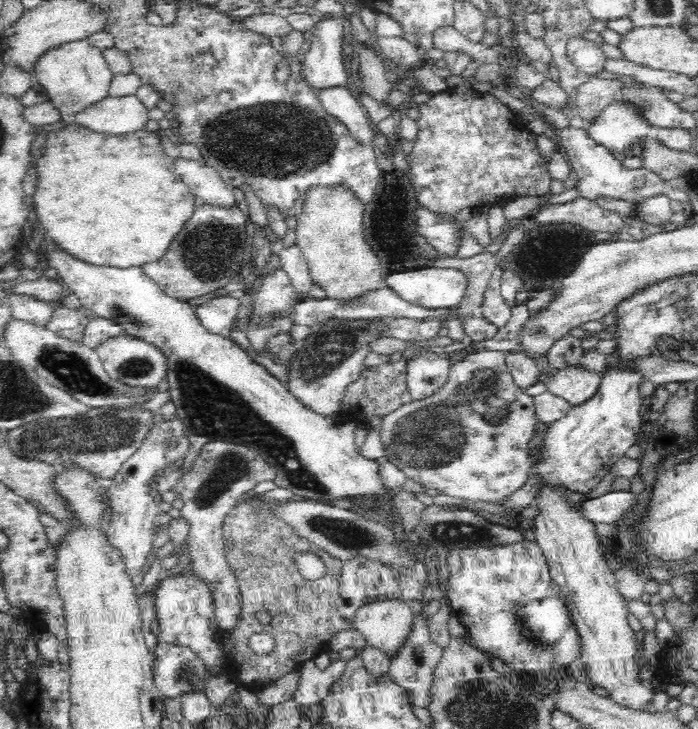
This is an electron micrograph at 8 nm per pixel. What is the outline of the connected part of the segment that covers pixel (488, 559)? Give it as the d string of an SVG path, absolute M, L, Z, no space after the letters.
M529 535L507 545L454 549L449 552L447 563L450 578L446 599L452 614L462 621L466 632L469 632L474 646L494 654L516 670L541 675L543 680L559 681L566 673L568 664L577 660L581 653L580 637L537 541Z

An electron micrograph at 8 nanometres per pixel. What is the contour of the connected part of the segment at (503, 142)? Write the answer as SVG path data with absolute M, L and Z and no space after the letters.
M454 87L448 90L442 91L441 93L434 94L430 100L418 106L418 121L416 121L416 126L418 127L418 133L412 148L411 153L405 158L410 166L408 176L414 178L414 188L418 190L418 198L420 198L420 206L430 209L436 213L448 213L450 215L456 216L460 210L464 208L479 208L482 205L494 206L498 202L507 202L513 198L522 196L548 196L550 190L550 182L552 182L552 177L548 173L548 162L550 162L550 157L542 156L542 152L538 149L536 145L536 137L524 123L520 123L516 120L514 113L510 110L509 106L504 106L501 102L490 93L479 93L473 88L461 88Z

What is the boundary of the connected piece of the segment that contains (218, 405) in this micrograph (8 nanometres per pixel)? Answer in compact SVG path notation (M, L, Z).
M63 250L48 252L47 258L43 259L45 265L57 270L57 276L62 278L71 292L78 297L84 309L89 309L99 318L112 319L122 326L123 335L142 340L164 355L166 379L170 385L168 391L189 443L188 452L183 456L181 476L190 470L192 461L204 444L229 441L251 446L258 451L258 454L276 469L276 486L286 488L294 498L330 503L344 498L372 498L388 492L388 488L384 488L378 478L378 462L368 460L356 451L354 422L342 422L338 425L330 417L310 409L280 380L258 365L251 352L244 352L225 334L213 334L206 330L195 314L197 306L167 296L140 267L92 266Z

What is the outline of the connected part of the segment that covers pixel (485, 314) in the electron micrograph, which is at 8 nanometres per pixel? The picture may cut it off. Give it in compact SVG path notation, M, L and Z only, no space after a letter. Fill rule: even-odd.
M496 268L492 271L480 309L480 316L498 329L506 326L512 316L511 309L506 305L505 300L500 295L502 275L502 268Z

